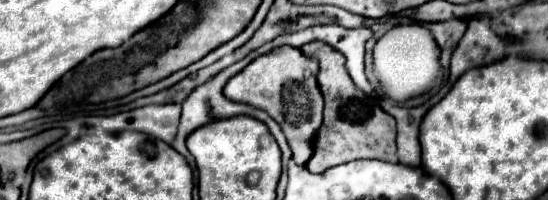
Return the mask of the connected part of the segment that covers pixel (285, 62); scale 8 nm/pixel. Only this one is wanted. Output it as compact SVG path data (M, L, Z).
M282 46L272 54L260 56L250 62L242 72L228 80L224 86L224 96L232 102L242 102L268 112L284 130L288 138L292 158L298 166L304 166L312 156L312 140L322 126L322 94L316 82L318 64L306 58L298 48Z

